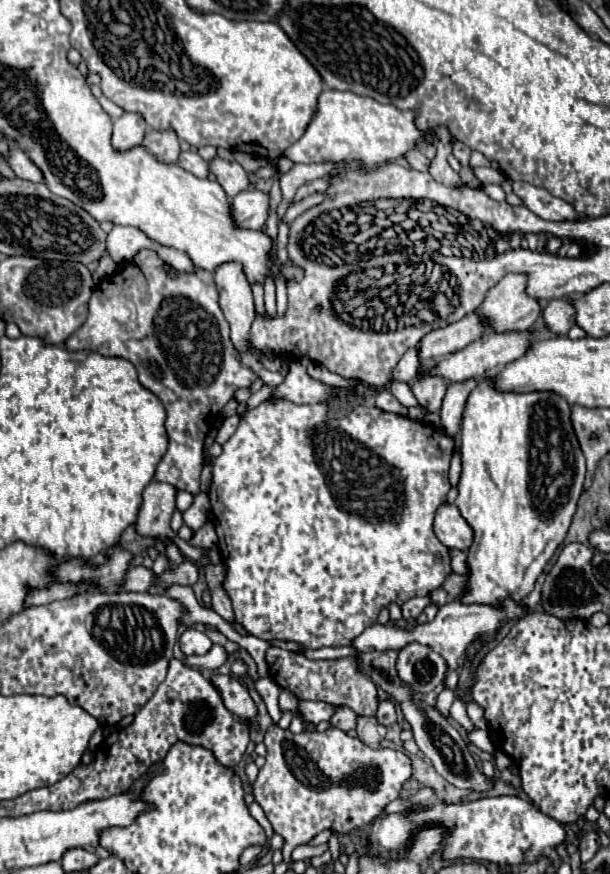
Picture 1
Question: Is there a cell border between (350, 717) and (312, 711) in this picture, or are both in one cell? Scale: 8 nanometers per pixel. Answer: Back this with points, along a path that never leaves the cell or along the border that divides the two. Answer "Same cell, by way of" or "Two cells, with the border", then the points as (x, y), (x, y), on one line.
Two cells, with the border (321, 726), (325, 721), (332, 718), (336, 710), (339, 710), (339, 707)

